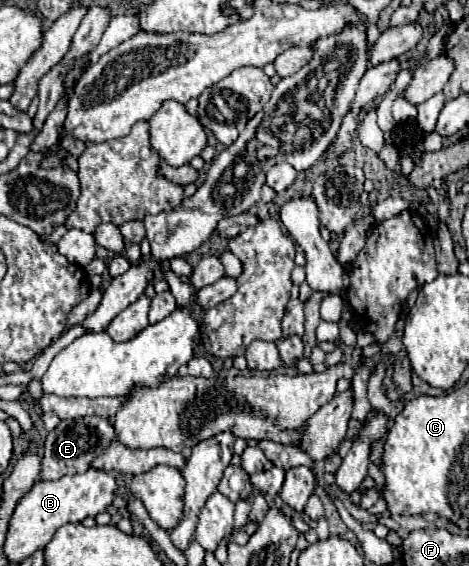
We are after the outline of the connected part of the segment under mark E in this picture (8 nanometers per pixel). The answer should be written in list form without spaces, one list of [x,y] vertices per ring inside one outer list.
[[[76,417],[76,419],[64,419],[60,421],[44,441],[44,453],[42,453],[42,479],[54,481],[64,475],[76,475],[88,471],[90,463],[100,457],[110,443],[116,439],[116,431],[110,419],[104,417]]]

